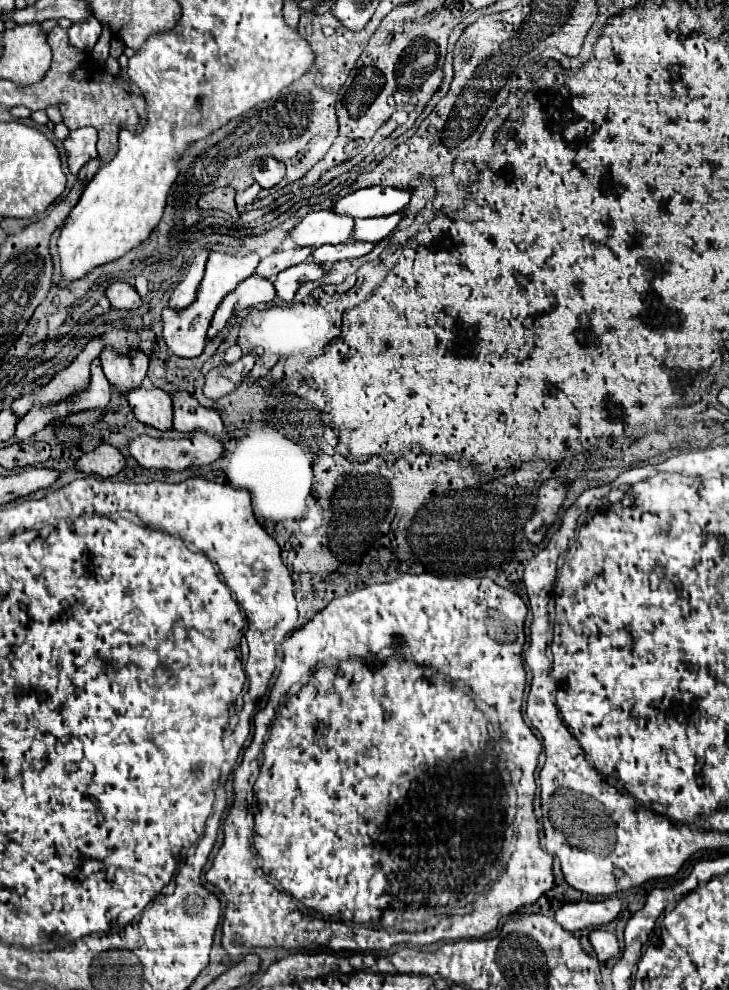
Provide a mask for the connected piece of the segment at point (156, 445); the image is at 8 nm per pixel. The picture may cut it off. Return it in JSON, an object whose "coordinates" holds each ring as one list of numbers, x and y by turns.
{"coordinates":[[140,434,126,442,126,450,142,468,168,468,168,470,184,470,188,466,206,466,222,456,222,444,208,434,194,434,192,438,152,438,148,434]]}

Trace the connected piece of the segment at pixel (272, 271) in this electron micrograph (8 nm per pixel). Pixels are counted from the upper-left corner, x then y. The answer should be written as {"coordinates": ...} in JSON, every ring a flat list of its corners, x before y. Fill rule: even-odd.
{"coordinates":[[288,248,288,250,278,250,266,258,260,260,258,268,256,268,256,276,260,278,274,278,278,272,282,272,284,268,302,264,308,260,308,256,312,254,310,248]]}

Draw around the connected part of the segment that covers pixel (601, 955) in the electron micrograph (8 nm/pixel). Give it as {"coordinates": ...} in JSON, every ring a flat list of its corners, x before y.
{"coordinates":[[596,928,596,930,590,932,588,938,590,938,590,944,592,944,592,948,594,948,594,952,596,952,596,956,598,956,600,962,618,956,620,948,618,948,618,940,616,940,614,932]]}

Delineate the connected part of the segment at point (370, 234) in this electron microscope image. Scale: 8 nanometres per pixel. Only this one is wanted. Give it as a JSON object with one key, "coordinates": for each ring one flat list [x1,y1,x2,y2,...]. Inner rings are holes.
{"coordinates":[[400,212,384,218,374,218,374,220,356,220,350,242,380,244,396,228,398,220,400,220]]}

